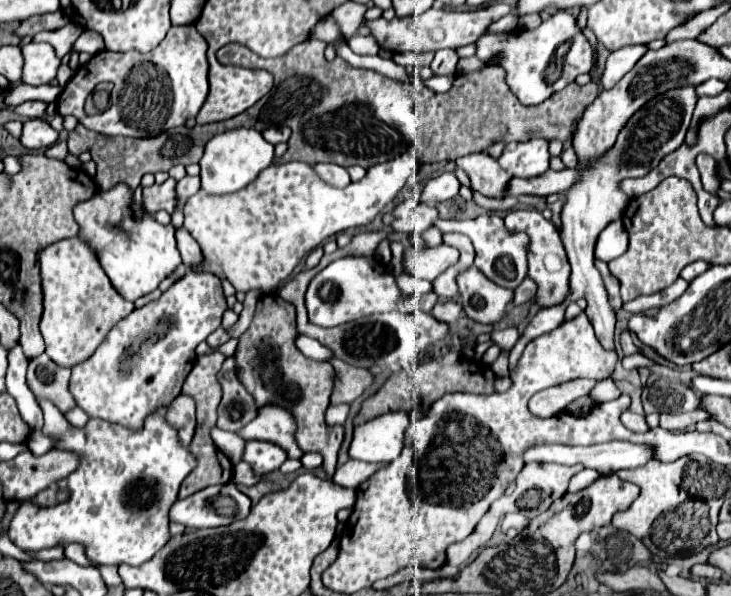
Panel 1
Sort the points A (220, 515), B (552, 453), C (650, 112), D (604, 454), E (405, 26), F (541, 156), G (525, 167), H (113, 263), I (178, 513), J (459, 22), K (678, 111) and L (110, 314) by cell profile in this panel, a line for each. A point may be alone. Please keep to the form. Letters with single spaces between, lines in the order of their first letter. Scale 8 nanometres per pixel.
A I
B D
C K
E J
F G
H
L

